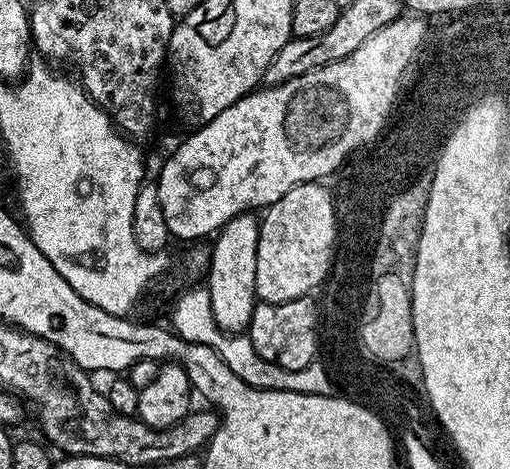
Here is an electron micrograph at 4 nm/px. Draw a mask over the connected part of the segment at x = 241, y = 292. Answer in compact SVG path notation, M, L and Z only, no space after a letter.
M250 212L238 213L225 223L214 238L215 246L209 249L209 264L205 274L205 288L211 297L213 319L227 333L242 334L251 324L251 316L257 304L255 280L257 279L257 249L260 218Z

